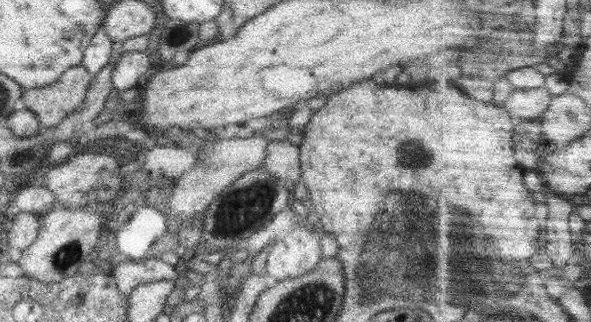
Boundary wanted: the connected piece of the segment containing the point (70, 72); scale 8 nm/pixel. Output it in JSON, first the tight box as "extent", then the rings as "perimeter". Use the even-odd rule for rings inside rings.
{"extent":[20,65,92,127],"perimeter":[[[81,65],[69,68],[48,86],[23,89],[20,107],[32,111],[41,127],[57,127],[62,119],[84,103],[92,79]]]}

